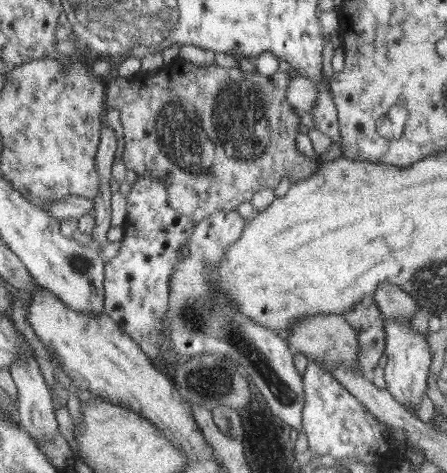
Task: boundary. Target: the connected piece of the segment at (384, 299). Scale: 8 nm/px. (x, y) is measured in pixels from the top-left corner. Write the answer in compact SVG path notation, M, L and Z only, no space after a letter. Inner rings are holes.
M382 282L372 296L381 315L387 321L393 318L411 318L418 313L417 302L403 289L389 282Z

